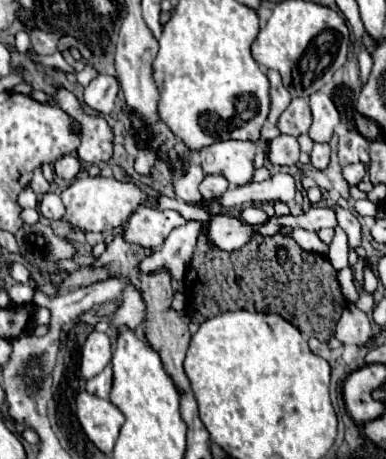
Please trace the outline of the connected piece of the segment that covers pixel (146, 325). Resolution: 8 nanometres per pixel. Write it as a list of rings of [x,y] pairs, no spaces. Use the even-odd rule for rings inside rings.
[[[159,271],[159,275],[131,275],[131,283],[137,287],[137,291],[141,293],[141,297],[145,301],[145,317],[139,323],[139,331],[149,339],[153,349],[161,355],[161,361],[163,361],[173,385],[177,387],[177,391],[189,393],[191,383],[183,371],[183,359],[185,359],[187,343],[191,341],[191,335],[193,335],[189,331],[191,319],[185,311],[175,311],[171,307],[171,299],[173,299],[171,279],[167,279],[167,275],[163,275],[163,271]]]

